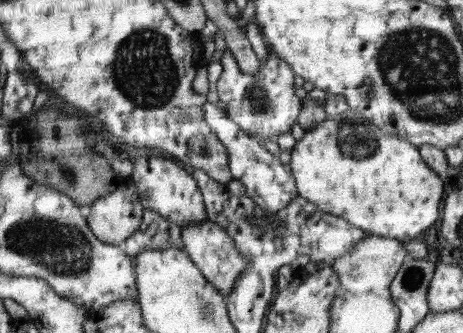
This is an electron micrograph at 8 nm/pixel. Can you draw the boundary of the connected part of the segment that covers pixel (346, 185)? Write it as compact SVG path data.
M352 109L330 116L306 130L291 150L289 165L300 197L312 202L321 212L340 216L354 227L368 230L368 234L388 236L390 232L390 238L408 241L428 230L440 218L440 202L444 198L442 175L426 166L418 146L383 131Z

